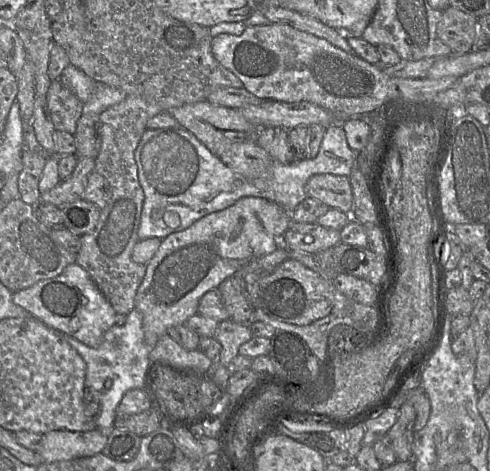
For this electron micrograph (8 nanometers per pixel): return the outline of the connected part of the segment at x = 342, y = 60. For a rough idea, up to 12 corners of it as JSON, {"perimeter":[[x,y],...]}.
{"perimeter":[[275,22],[212,37],[258,98],[338,124],[387,100],[432,101],[460,77],[395,78]]}

